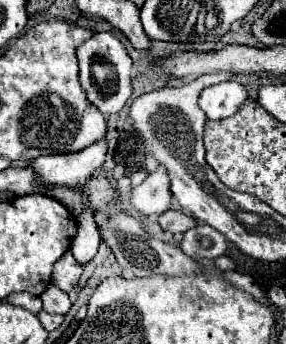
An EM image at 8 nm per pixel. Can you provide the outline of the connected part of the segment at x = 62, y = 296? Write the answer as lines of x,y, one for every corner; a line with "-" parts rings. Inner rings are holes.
48,286
46,292
40,296
42,302
44,302
44,310
50,312
50,314
66,314
70,310
70,298
66,292
58,290
56,286

